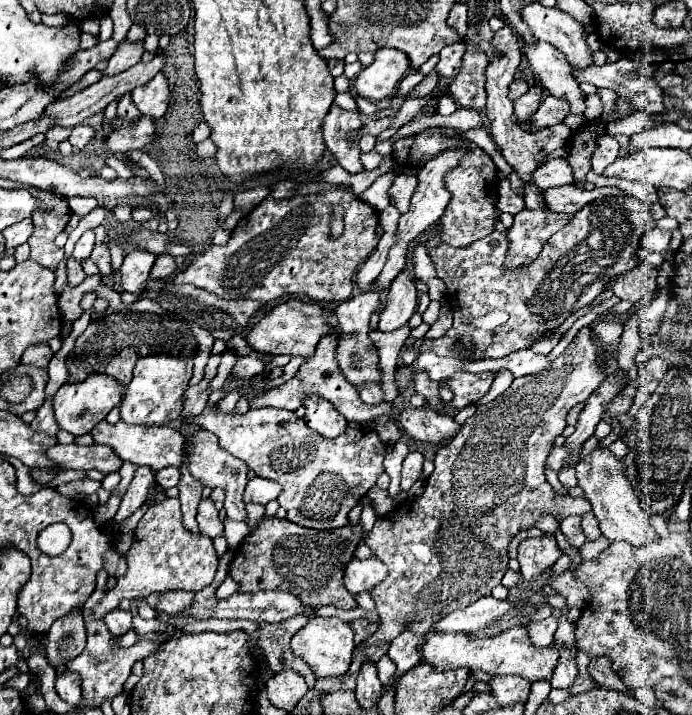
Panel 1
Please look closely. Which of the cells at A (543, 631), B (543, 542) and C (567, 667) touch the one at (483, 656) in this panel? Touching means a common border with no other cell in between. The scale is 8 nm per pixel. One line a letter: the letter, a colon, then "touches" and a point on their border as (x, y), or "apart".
A: touches (531, 641)
B: apart
C: touches (553, 670)

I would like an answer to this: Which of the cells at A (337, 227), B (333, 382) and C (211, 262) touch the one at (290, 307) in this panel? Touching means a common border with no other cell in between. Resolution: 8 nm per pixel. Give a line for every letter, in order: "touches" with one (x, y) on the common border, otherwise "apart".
A: apart
B: touches (319, 340)
C: touches (320, 303)

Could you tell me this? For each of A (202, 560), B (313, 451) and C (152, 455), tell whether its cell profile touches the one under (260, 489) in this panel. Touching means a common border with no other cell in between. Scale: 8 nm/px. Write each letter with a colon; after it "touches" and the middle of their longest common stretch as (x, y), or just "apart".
A: apart
B: touches (273, 481)
C: apart

